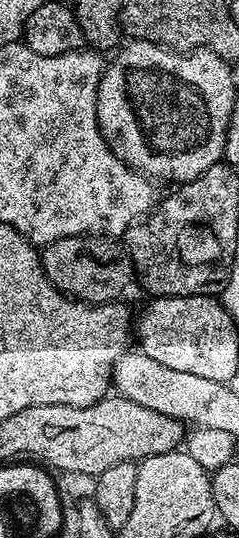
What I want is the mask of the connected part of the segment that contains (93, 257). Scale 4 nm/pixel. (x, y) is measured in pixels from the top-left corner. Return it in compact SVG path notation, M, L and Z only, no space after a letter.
M99 234L86 236L71 236L70 238L58 238L58 242L50 242L43 245L40 252L40 261L44 267L46 278L58 291L66 296L78 300L85 300L88 304L110 304L121 299L120 296L128 288L128 283L133 283L134 273L132 271L132 259L121 241Z

